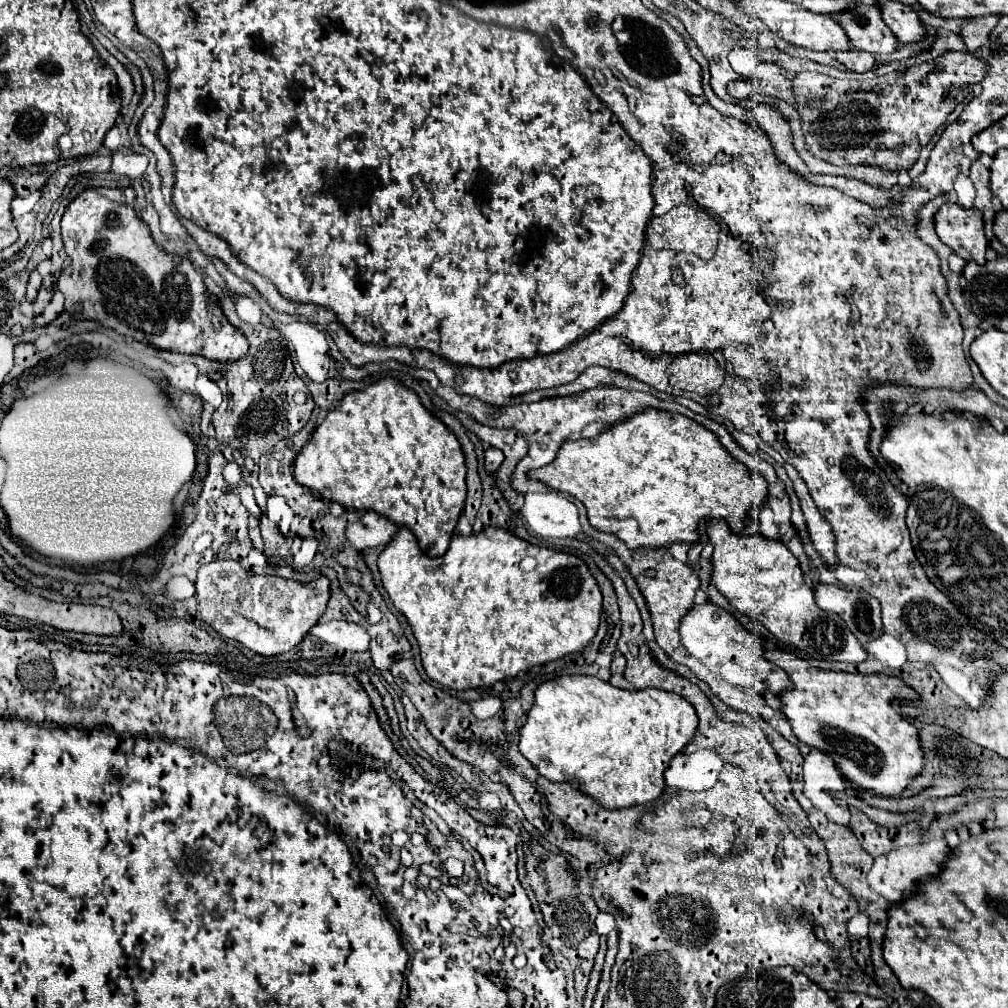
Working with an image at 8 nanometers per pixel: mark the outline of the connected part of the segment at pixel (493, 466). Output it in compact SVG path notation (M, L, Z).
M489 447L485 451L485 469L489 473L495 473L501 463L503 463L503 451L501 449L495 449L495 447Z

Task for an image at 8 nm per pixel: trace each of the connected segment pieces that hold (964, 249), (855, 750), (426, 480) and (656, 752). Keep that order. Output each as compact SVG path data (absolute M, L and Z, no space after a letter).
M955 203L941 205L935 215L935 231L959 257L983 265L987 239L983 231L983 217L977 209L963 209Z
M765 650L764 657L781 669L785 669L793 681L793 689L787 689L781 693L783 713L791 721L793 733L799 737L799 741L807 743L809 747L821 749L833 761L843 769L843 775L859 785L865 791L877 791L883 797L899 797L911 783L913 777L917 777L923 771L925 753L919 741L919 731L913 723L903 719L891 705L893 699L919 699L915 689L905 685L897 677L887 675L859 675L859 673L843 673L843 671L823 671L817 667L811 667L805 659L797 657L795 653L785 650Z
M385 377L385 379L381 379L381 381L373 383L373 385L367 385L367 387L359 389L359 391L347 393L347 395L337 403L337 407L325 415L325 419L321 421L321 425L315 427L311 439L305 443L305 447L301 449L301 453L295 457L293 467L295 467L293 473L295 473L297 483L301 483L303 487L317 489L323 499L327 499L327 501L337 501L337 503L341 503L341 505L347 507L347 509L373 509L373 511L385 515L389 521L397 523L399 527L409 527L409 529L415 533L421 549L423 549L427 555L443 555L443 553L449 549L449 541L451 541L451 535L453 535L455 525L457 525L457 521L459 521L459 515L463 513L465 495L467 495L467 489L465 489L465 455L463 455L461 443L459 443L459 439L453 435L453 431L451 431L441 419L433 417L433 415L421 405L421 401L419 401L419 397L417 397L417 393L415 393L413 389L401 385L399 381L395 381L395 379L391 379L391 377Z
M561 675L549 681L543 681L537 685L535 689L535 705L529 709L527 713L527 723L519 729L519 751L539 769L539 773L543 773L543 777L551 779L551 781L575 781L579 785L579 789L585 795L591 795L595 801L599 801L605 809L621 809L621 807L631 807L631 805L643 805L649 801L655 801L665 787L665 779L663 773L671 763L671 757L675 753L681 753L687 743L693 739L697 729L697 713L693 709L693 705L683 699L677 693L669 693L663 689L635 689L635 691L625 691L619 687L613 687L609 681L603 681L599 677L591 677L591 675Z

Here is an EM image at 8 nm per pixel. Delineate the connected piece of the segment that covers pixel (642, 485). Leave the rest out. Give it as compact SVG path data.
M645 409L643 413L637 413L621 423L615 423L613 427L609 427L605 433L593 437L593 439L577 439L577 441L565 441L563 447L559 449L557 457L545 465L545 467L539 467L539 469L533 469L529 473L531 479L537 479L537 481L543 481L545 485L549 485L551 489L555 491L563 491L575 499L579 499L585 509L587 509L587 517L589 517L589 523L599 529L599 531L605 531L605 533L613 533L617 535L621 541L627 543L627 547L631 549L655 549L655 547L669 547L671 543L687 543L687 545L693 545L699 541L699 521L705 519L705 517L713 517L713 519L725 519L731 527L733 533L743 533L745 527L747 527L747 519L761 507L767 505L767 481L765 477L761 477L757 471L749 471L741 461L733 459L725 447L719 443L717 435L711 433L709 429L705 429L703 425L679 415L679 413L667 413L667 411L657 411L657 409Z

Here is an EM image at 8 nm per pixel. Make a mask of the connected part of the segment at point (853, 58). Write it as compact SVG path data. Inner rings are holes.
M853 49L853 51L837 51L835 57L839 63L843 63L849 71L855 71L855 73L865 73L875 67L875 59L871 53Z

